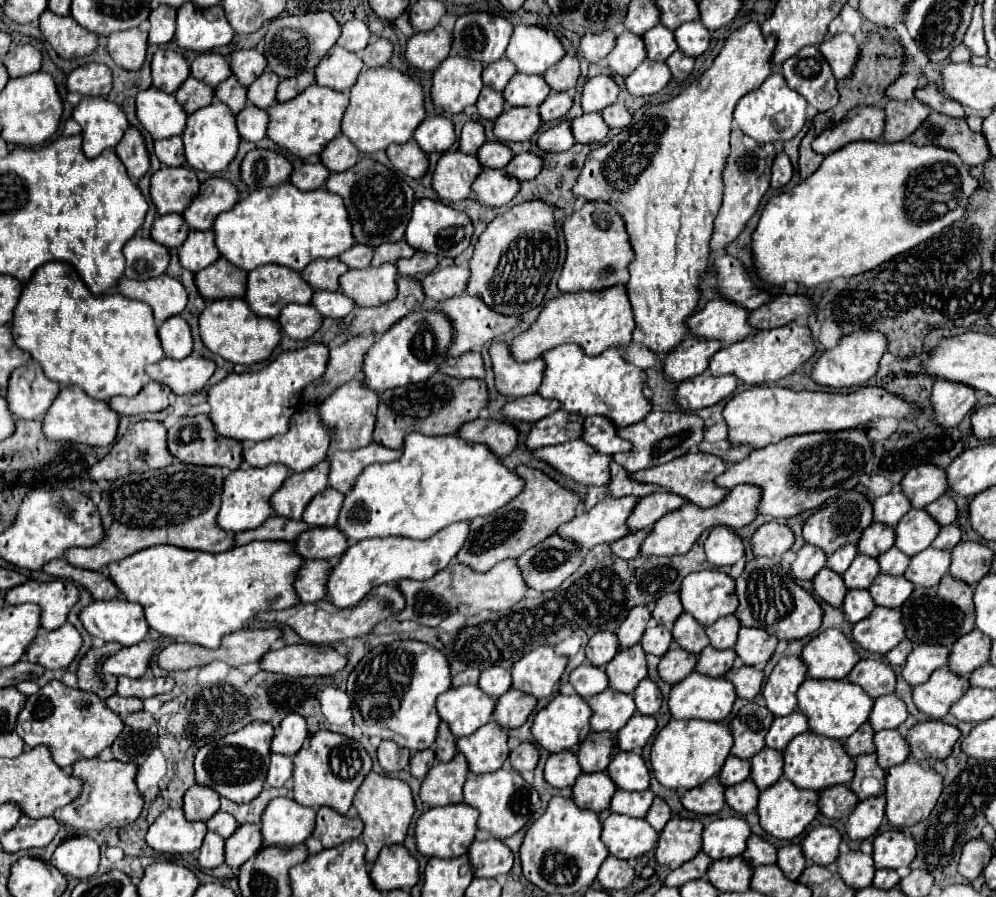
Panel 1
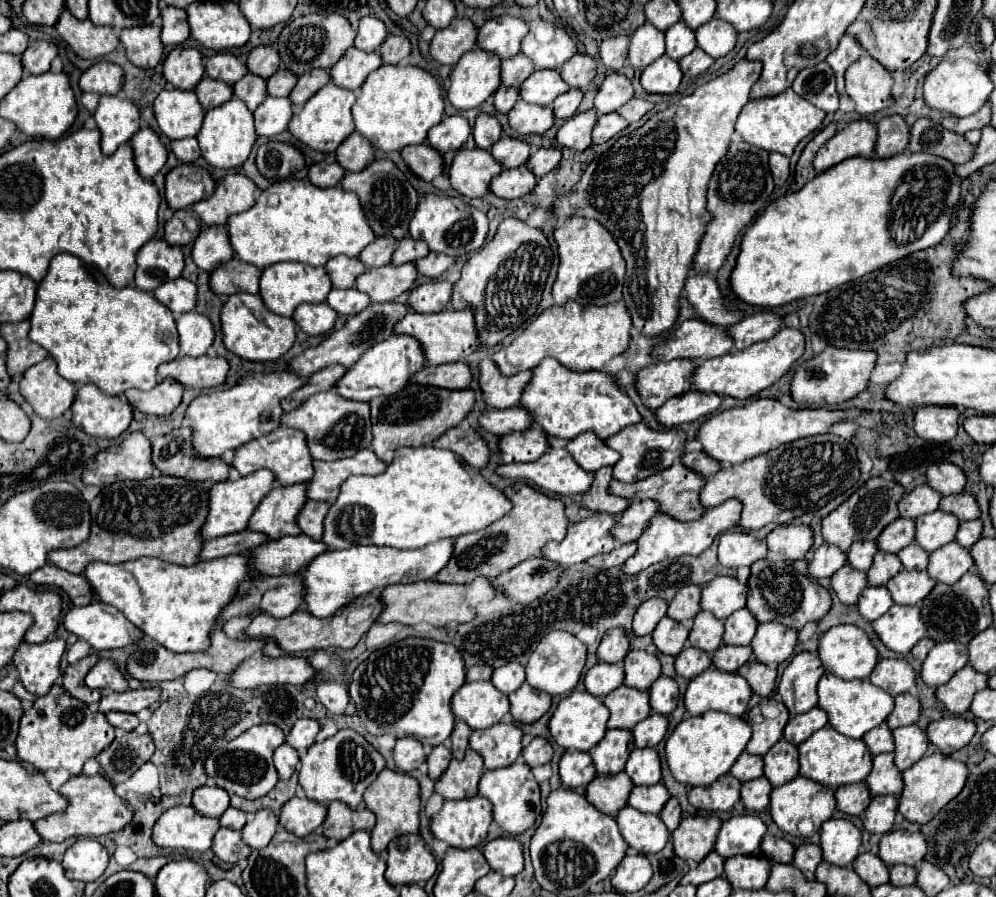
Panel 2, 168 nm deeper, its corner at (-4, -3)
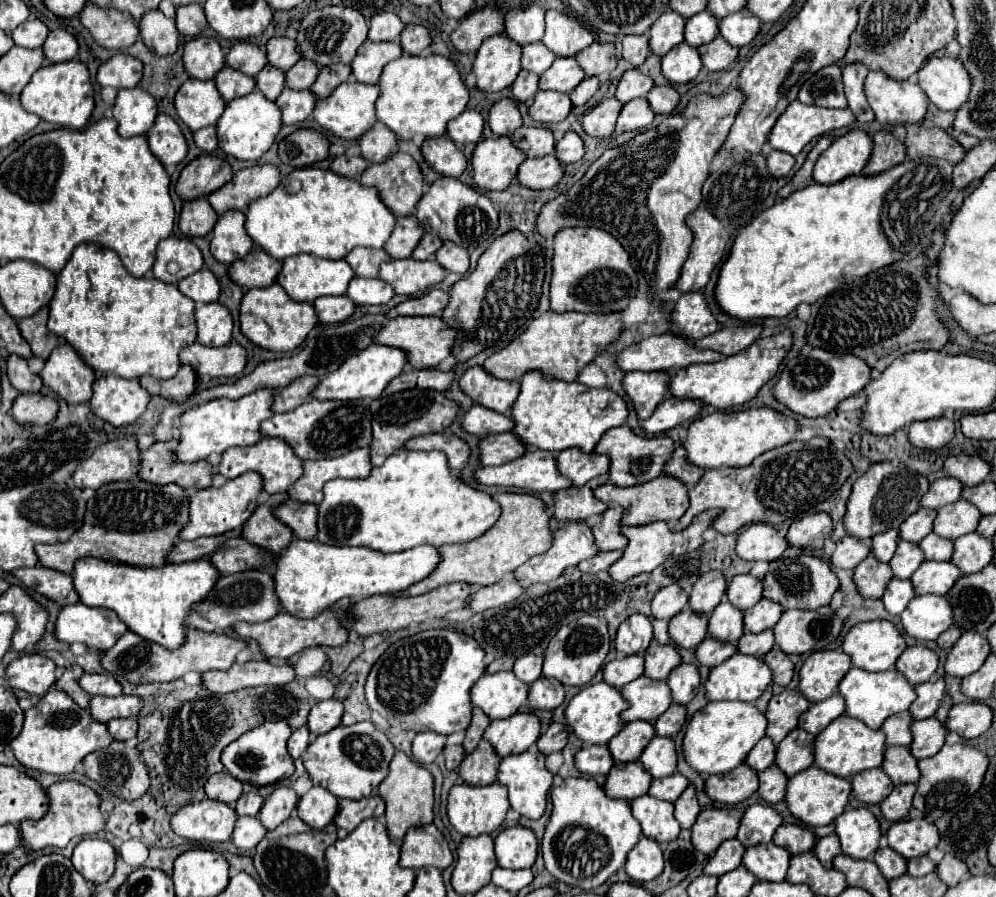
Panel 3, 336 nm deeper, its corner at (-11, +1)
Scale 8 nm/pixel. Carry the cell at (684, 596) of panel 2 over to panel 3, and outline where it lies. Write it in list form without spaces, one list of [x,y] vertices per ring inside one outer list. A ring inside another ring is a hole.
[[[708,571],[692,587],[688,605],[696,613],[712,613],[712,609],[722,601],[724,591],[726,591],[726,581],[724,581],[722,573]]]

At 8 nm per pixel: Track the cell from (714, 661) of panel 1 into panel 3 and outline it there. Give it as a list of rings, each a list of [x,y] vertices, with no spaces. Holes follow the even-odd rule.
[[[762,631],[762,633],[744,633],[740,639],[738,639],[738,653],[742,655],[752,655],[752,657],[764,657],[764,653],[768,653],[774,645],[774,637],[772,637],[772,631]]]

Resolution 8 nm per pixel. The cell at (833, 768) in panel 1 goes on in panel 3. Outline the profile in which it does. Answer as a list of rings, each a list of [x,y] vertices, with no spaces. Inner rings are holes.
[[[846,715],[838,717],[820,735],[816,735],[814,763],[822,771],[832,773],[836,777],[850,779],[860,771],[880,767],[882,761],[884,761],[884,733],[872,731],[862,721],[856,721],[852,717],[846,717]]]

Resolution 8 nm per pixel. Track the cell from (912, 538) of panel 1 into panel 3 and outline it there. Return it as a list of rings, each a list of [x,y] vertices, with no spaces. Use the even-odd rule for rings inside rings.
[[[960,499],[952,505],[944,505],[938,509],[938,515],[934,519],[934,533],[944,539],[962,537],[976,529],[980,517],[980,511],[972,503]]]

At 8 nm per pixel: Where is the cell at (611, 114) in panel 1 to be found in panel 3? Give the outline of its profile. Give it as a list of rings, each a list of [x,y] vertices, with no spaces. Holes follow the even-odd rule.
[[[664,85],[664,87],[654,87],[648,95],[646,101],[654,113],[672,113],[674,107],[680,101],[680,95],[676,93],[674,87]]]

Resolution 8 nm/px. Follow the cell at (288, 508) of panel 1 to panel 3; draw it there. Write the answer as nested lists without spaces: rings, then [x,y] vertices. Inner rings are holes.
[[[288,493],[270,495],[270,499],[266,503],[262,503],[252,513],[252,517],[246,521],[246,525],[242,527],[242,537],[276,555],[286,551],[294,539],[294,533],[292,533],[292,529],[288,529],[288,525],[284,525],[272,513],[272,509],[276,509],[286,499],[288,499]]]

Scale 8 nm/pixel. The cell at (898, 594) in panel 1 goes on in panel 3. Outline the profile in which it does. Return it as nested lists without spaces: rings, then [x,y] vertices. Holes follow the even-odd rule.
[[[924,561],[916,573],[910,577],[916,595],[946,595],[948,589],[956,583],[960,571],[952,563]]]

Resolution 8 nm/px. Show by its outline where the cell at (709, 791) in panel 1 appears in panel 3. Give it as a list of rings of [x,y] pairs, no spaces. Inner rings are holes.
[[[740,765],[720,777],[706,777],[704,791],[712,801],[724,805],[738,805],[746,801],[758,789],[756,771],[748,765]]]

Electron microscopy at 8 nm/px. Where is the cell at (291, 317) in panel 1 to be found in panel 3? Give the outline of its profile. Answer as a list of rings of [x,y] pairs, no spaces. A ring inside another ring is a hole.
[[[318,297],[314,301],[314,309],[320,323],[342,323],[354,313],[354,303],[346,297]]]

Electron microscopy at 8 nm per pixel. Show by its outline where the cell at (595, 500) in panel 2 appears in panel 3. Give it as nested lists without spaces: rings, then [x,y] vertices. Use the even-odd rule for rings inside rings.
[[[608,473],[588,481],[582,487],[570,487],[554,493],[554,519],[558,521],[584,521],[590,515],[604,513],[608,505],[594,497],[594,489],[608,481]]]

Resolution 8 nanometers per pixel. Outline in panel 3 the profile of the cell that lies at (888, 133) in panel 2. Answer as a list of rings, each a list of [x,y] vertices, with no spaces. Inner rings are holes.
[[[878,131],[874,135],[872,157],[864,167],[864,171],[868,175],[882,173],[892,165],[898,165],[900,161],[906,161],[906,145],[898,137],[894,137],[890,131]]]

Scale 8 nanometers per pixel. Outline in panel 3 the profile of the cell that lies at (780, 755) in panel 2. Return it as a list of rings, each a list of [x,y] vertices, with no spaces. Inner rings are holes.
[[[794,729],[776,747],[776,765],[788,775],[796,775],[814,763],[814,735]]]

